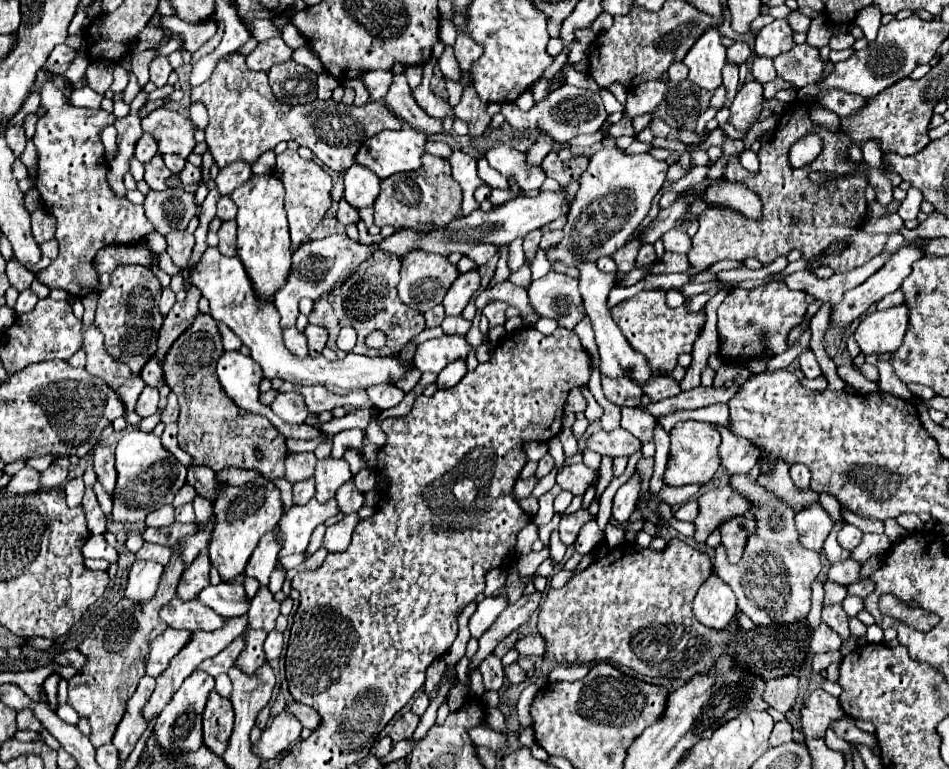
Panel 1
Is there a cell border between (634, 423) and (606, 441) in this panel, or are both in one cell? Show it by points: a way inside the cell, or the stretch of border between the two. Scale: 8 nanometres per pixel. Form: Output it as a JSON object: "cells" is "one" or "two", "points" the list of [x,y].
{"cells":"two","points":[[620,428],[623,428],[623,431],[628,431],[632,436],[635,436],[635,439],[638,439],[640,440],[640,442],[643,443]]}

